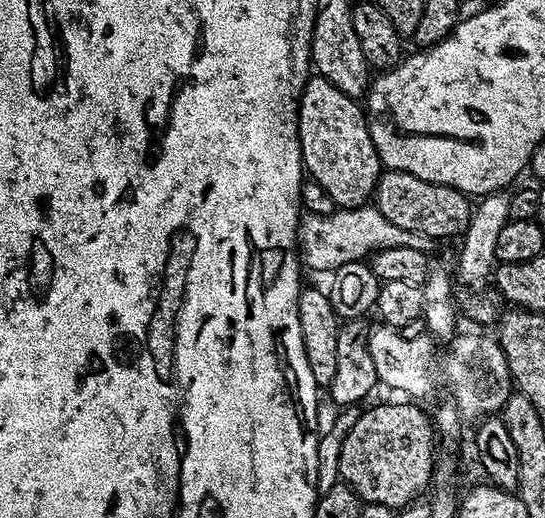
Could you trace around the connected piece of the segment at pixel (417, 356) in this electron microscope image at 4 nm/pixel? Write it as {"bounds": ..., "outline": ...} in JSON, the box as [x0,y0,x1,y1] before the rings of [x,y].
{"bounds":[370,326,512,420],"outline":[[[375,326],[370,332],[370,352],[376,364],[378,382],[384,388],[403,391],[403,396],[422,401],[437,389],[438,383],[446,387],[449,398],[458,407],[463,420],[481,420],[501,412],[512,394],[512,380],[504,349],[497,338],[486,335],[458,333],[445,344],[446,352],[438,355],[439,344],[429,334],[408,340],[401,336],[399,328]]]}

